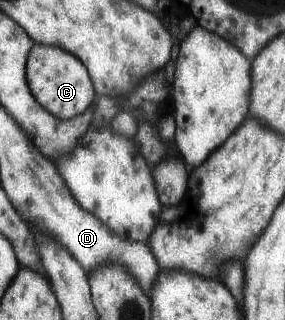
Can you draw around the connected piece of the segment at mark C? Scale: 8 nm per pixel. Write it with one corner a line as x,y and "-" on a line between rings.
34,42
27,56
26,76
35,100
58,119
67,120
83,114
97,95
87,67
74,54
58,46

